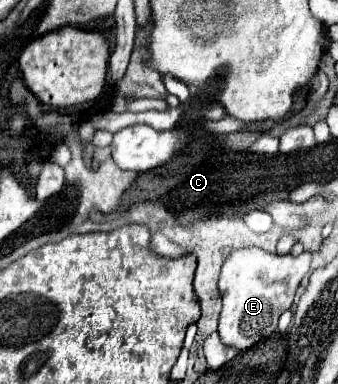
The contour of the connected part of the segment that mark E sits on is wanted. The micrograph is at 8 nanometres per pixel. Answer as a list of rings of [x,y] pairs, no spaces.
[[[256,247],[232,251],[222,265],[220,275],[220,295],[222,295],[222,313],[218,335],[224,345],[236,349],[250,349],[262,337],[268,337],[278,327],[278,317],[282,311],[292,307],[296,289],[304,275],[310,271],[310,255],[302,253],[300,257],[290,255],[272,255]]]

